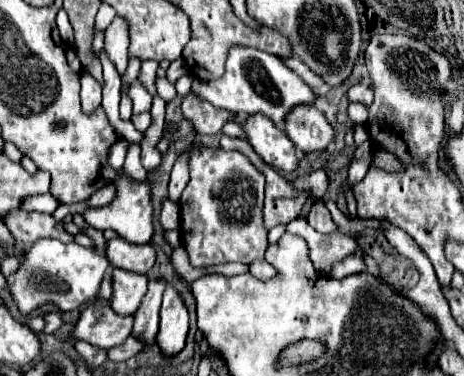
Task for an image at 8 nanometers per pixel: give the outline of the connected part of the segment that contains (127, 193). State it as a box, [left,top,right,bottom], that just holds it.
[83,168,153,245]

